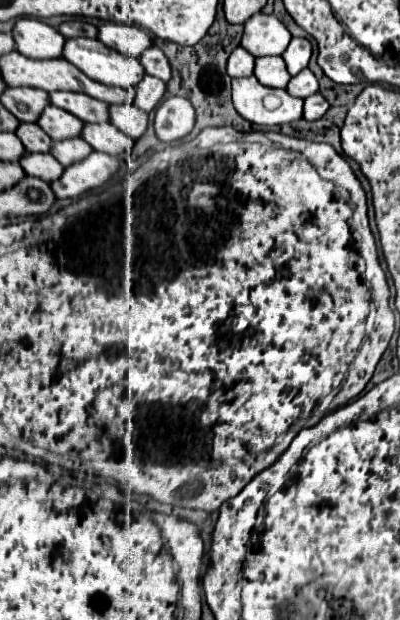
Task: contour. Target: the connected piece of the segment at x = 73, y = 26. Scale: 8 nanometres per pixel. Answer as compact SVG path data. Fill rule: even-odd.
M71 20L71 22L63 22L59 26L59 32L65 38L97 38L97 26L83 22L83 20Z

